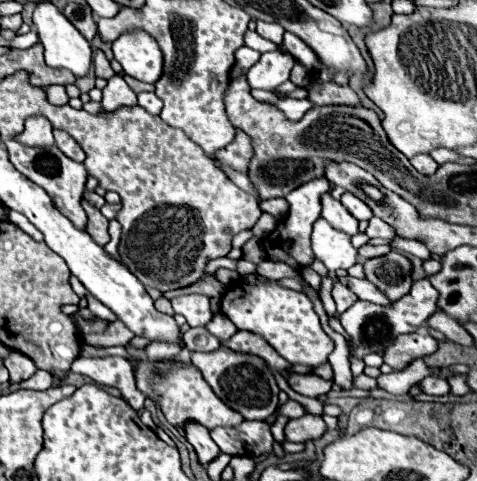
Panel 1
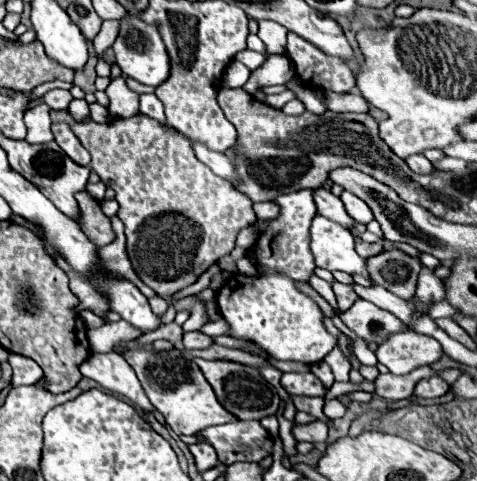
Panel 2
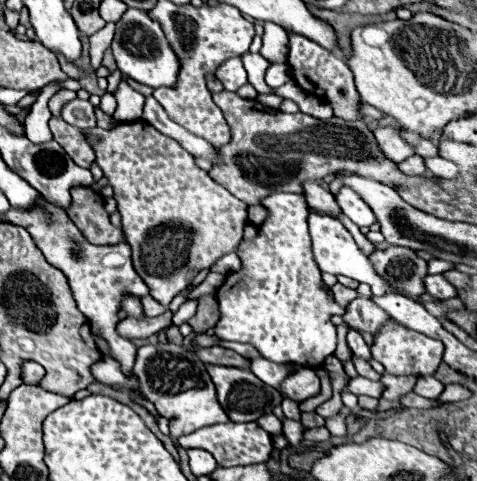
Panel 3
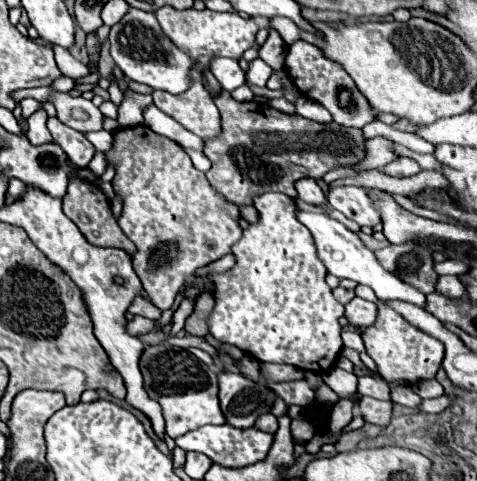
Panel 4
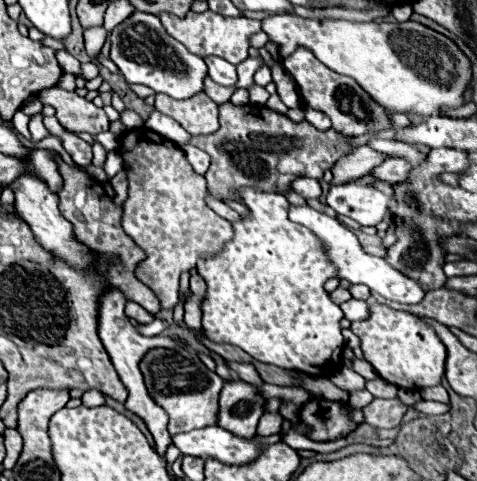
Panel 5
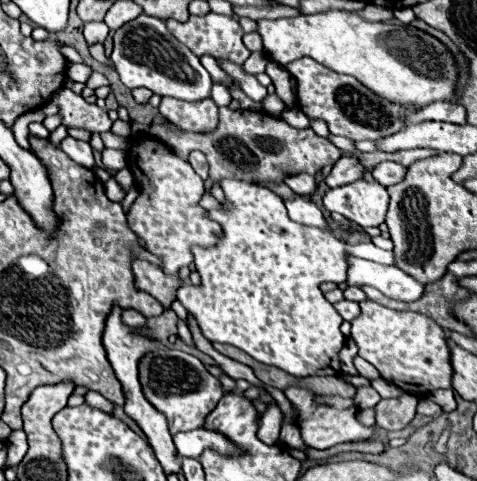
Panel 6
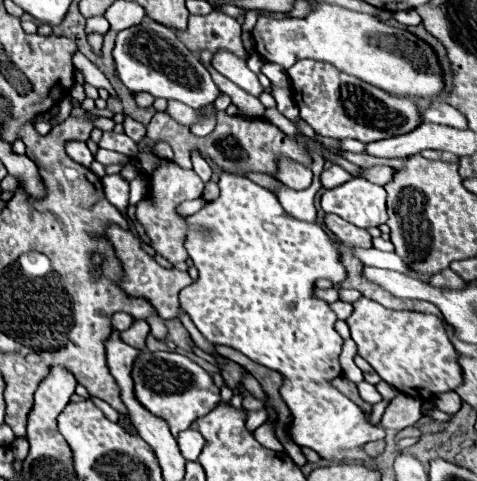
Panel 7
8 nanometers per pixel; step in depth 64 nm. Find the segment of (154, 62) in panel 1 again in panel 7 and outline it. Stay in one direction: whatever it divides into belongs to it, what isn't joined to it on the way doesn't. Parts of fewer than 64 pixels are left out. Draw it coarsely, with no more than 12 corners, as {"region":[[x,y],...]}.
{"region":[[150,18],[118,34],[130,92],[196,110],[220,90],[198,56]]}

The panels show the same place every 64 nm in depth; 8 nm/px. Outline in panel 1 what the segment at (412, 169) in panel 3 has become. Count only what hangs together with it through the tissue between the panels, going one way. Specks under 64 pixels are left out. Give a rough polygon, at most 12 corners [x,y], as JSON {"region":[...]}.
{"region":[[416,154],[410,164],[426,176],[438,170],[428,154]]}

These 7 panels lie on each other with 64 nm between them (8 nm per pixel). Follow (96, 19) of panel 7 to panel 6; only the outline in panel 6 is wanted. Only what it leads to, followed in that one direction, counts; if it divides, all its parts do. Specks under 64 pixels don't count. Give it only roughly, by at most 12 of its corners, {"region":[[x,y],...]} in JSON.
{"region":[[86,22],[84,38],[88,44],[104,42],[106,22]]}

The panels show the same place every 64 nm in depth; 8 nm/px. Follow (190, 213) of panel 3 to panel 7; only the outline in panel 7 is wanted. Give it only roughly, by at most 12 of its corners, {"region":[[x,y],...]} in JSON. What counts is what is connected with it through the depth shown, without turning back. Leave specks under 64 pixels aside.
{"region":[[172,162],[150,176],[136,218],[152,248],[172,264],[186,262],[184,200],[204,182]]}

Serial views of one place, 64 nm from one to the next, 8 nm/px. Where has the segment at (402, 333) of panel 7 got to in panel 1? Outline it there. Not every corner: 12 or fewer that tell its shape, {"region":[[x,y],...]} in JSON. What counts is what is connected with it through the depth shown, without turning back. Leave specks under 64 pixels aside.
{"region":[[402,334],[382,354],[400,372],[438,350],[430,334]]}

